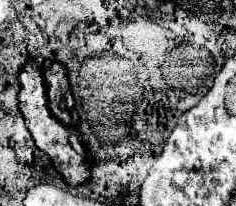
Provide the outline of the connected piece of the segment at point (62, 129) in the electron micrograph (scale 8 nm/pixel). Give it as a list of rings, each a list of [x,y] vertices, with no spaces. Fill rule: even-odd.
[[[29,59],[29,61],[21,67],[19,87],[21,87],[21,89],[19,89],[19,95],[17,95],[17,97],[19,97],[19,109],[21,109],[23,117],[25,117],[25,125],[27,125],[29,133],[31,133],[35,145],[37,145],[41,151],[45,151],[47,155],[51,155],[53,167],[65,177],[67,183],[71,183],[71,185],[81,185],[81,183],[89,181],[91,173],[89,173],[87,157],[81,155],[81,153],[77,153],[77,151],[69,145],[67,137],[69,137],[71,131],[69,131],[59,119],[55,119],[55,117],[51,115],[51,111],[49,111],[43,73],[41,73],[41,67],[37,65],[35,59]]]

